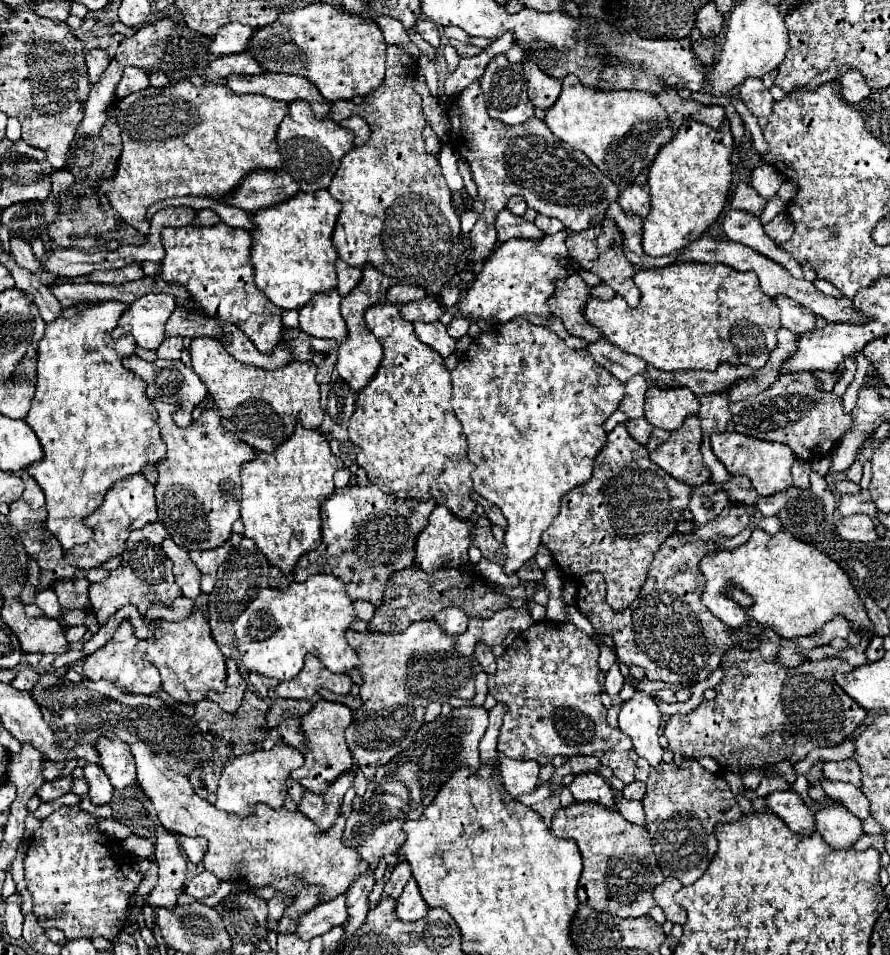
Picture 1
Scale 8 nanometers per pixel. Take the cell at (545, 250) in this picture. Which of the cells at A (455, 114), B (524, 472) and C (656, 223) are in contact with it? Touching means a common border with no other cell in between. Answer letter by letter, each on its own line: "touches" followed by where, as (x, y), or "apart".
A: touches (492, 252)
B: touches (510, 320)
C: apart

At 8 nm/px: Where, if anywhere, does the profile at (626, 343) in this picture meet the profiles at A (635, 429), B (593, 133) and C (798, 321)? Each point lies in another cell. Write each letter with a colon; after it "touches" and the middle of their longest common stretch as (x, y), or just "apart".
A: apart
B: apart
C: touches (778, 309)

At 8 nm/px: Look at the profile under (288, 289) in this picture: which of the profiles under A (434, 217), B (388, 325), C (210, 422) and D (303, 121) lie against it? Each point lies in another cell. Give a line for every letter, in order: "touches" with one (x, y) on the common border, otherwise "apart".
A: touches (335, 221)
B: apart
C: apart
D: touches (315, 191)

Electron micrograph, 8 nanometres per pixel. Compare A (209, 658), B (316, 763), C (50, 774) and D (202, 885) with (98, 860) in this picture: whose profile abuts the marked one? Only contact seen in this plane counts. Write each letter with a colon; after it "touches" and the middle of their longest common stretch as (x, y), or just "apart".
A: apart
B: apart
C: apart
D: apart

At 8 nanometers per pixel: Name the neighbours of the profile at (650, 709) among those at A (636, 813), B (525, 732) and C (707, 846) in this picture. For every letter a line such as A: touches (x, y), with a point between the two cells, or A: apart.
A: apart
B: touches (629, 739)
C: touches (657, 767)

